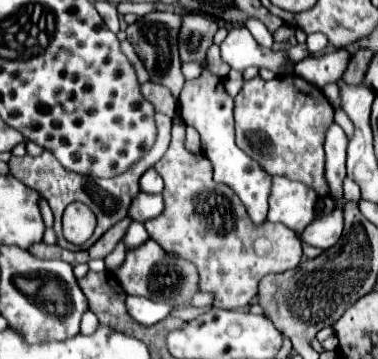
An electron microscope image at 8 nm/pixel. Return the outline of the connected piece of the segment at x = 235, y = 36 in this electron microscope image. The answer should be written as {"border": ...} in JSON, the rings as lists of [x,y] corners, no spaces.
{"border":[[[231,27],[229,35],[221,43],[221,59],[235,71],[245,71],[247,67],[267,67],[273,73],[281,73],[285,51],[275,53],[261,47],[247,27]]]}

